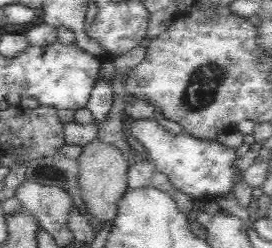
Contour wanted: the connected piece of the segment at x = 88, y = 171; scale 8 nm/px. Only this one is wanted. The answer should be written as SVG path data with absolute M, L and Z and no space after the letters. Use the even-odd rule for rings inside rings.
M98 135L82 148L81 154L76 159L79 163L79 187L83 200L90 208L95 229L99 230L105 220L115 218L117 214L119 201L127 190L126 181L130 163L117 146L103 142Z

